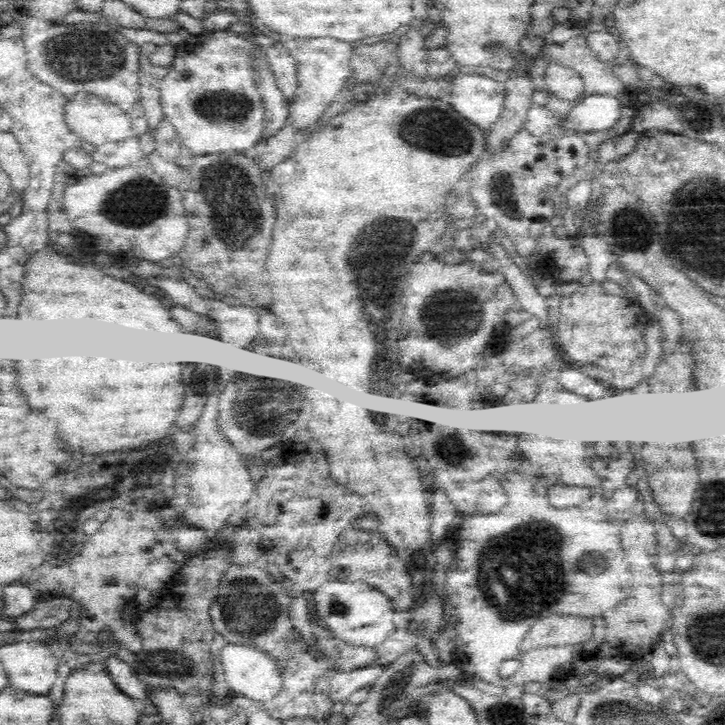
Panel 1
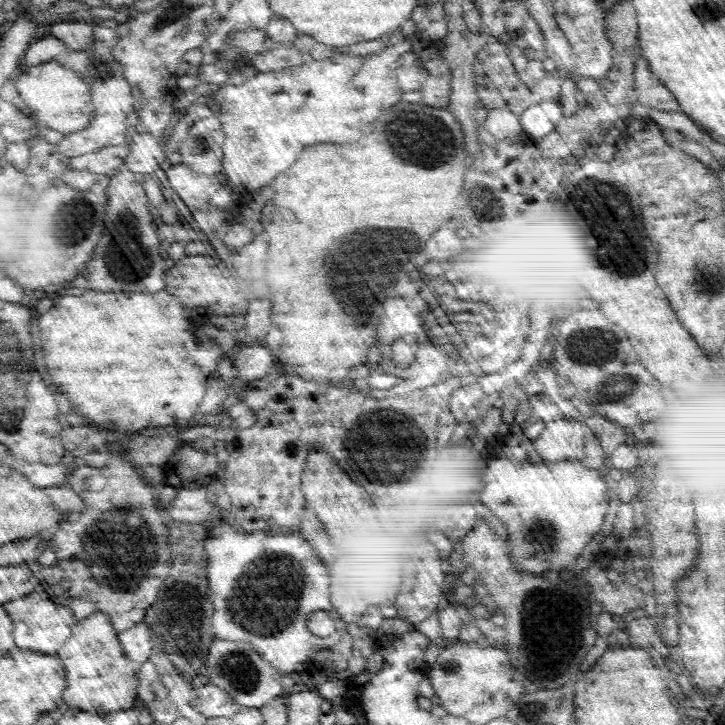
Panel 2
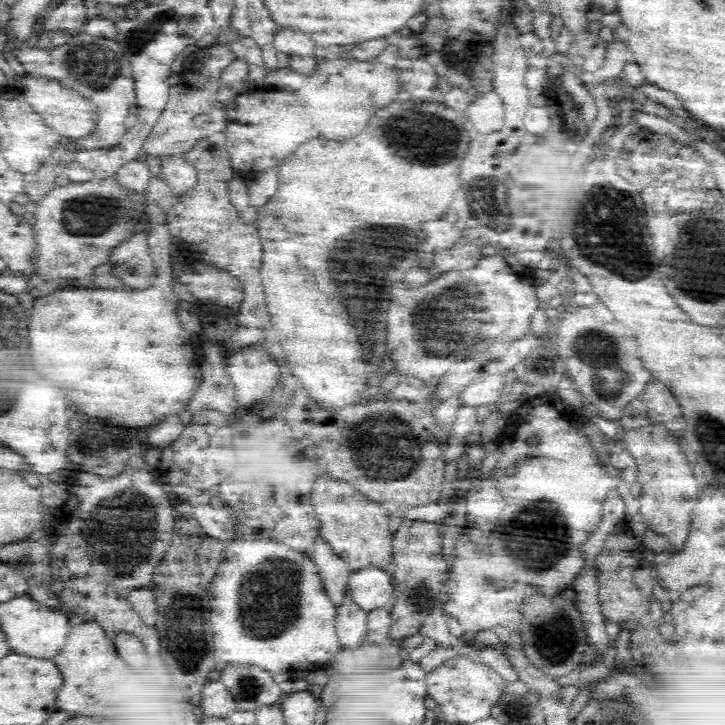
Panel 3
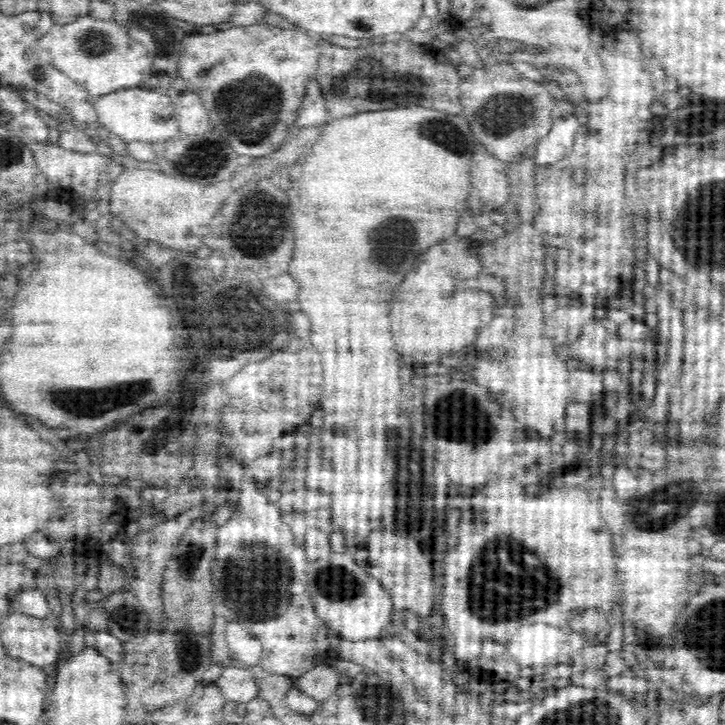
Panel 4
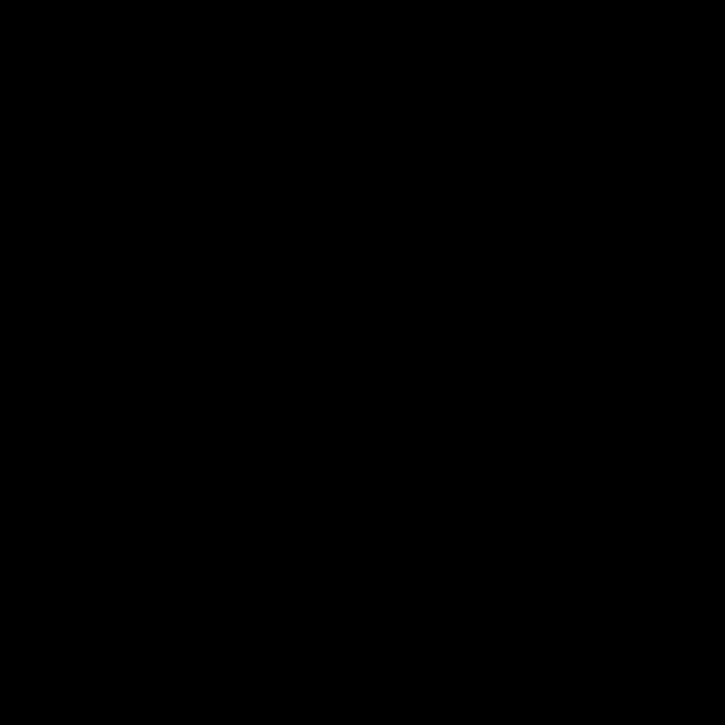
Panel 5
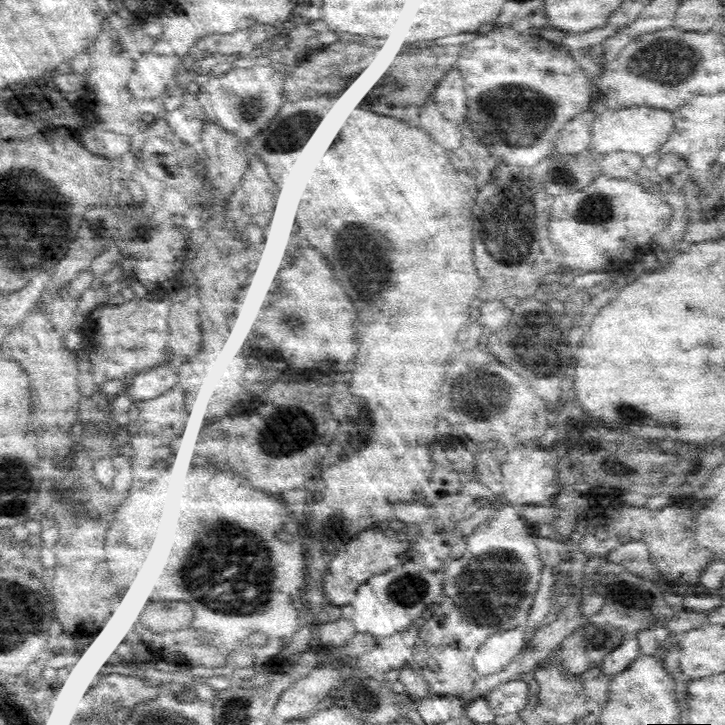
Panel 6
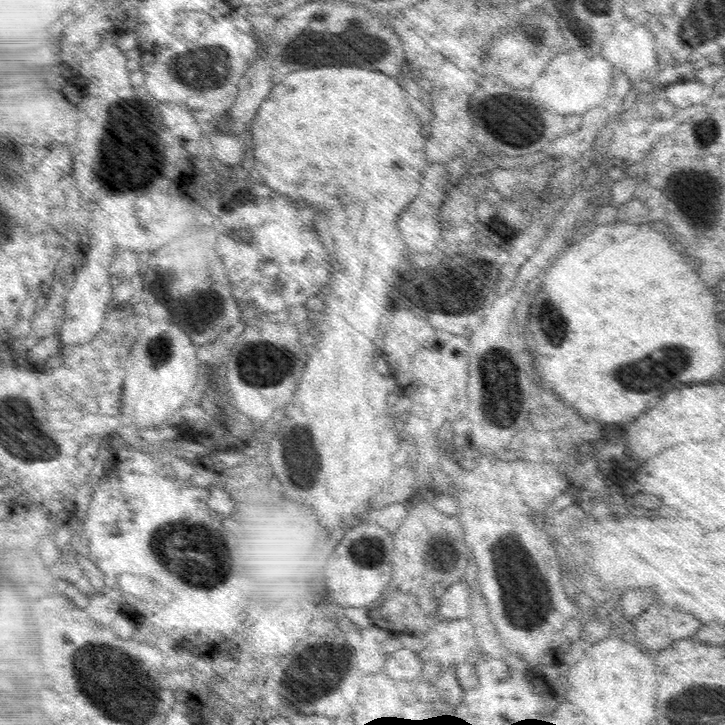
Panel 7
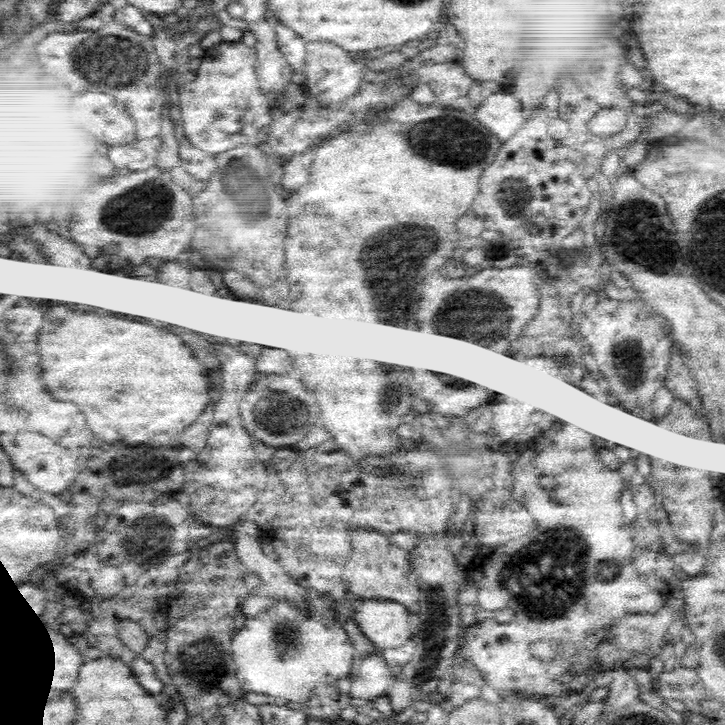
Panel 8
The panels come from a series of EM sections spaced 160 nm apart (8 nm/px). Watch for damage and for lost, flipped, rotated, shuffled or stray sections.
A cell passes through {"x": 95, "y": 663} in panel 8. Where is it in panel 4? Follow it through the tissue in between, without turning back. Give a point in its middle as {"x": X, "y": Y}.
{"x": 89, "y": 701}

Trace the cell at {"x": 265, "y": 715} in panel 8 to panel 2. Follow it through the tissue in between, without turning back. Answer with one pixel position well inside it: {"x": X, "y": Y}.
{"x": 233, "y": 666}

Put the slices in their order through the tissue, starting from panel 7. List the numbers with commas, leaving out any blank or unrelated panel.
7, 4, 6, 1, 8, 3, 2

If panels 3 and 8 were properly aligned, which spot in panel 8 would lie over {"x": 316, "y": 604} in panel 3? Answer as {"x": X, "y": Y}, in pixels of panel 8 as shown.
{"x": 338, "y": 633}

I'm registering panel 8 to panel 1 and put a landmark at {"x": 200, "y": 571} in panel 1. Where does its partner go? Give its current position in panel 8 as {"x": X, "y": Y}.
{"x": 217, "y": 567}

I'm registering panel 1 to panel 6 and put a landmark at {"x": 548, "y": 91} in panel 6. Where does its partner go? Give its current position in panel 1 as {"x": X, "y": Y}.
{"x": 193, "y": 86}

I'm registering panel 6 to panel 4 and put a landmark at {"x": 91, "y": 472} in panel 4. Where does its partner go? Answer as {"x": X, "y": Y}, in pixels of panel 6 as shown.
{"x": 662, "y": 492}

